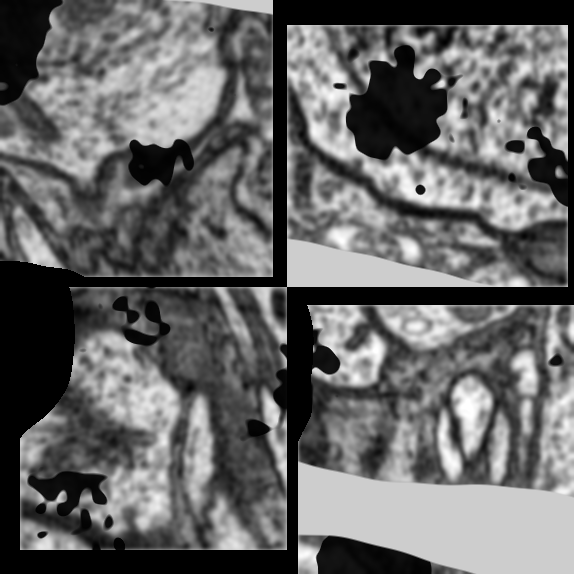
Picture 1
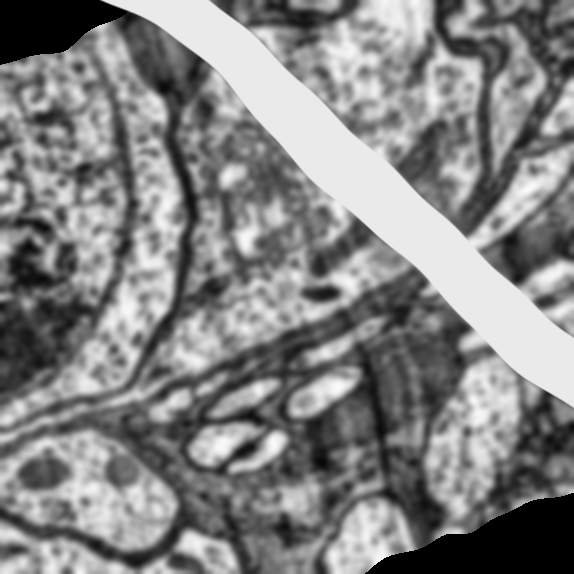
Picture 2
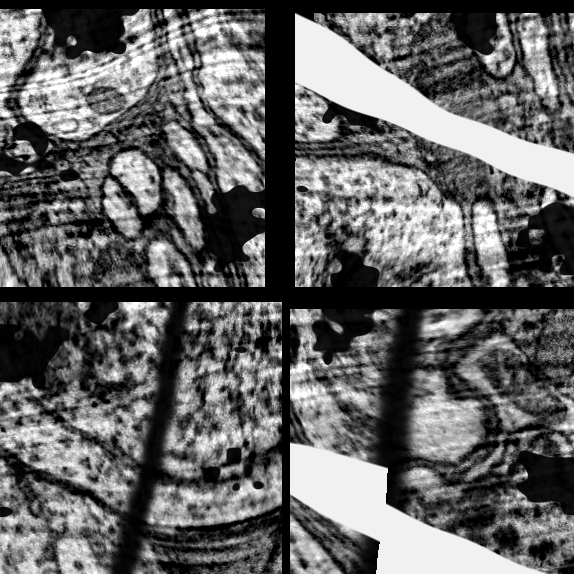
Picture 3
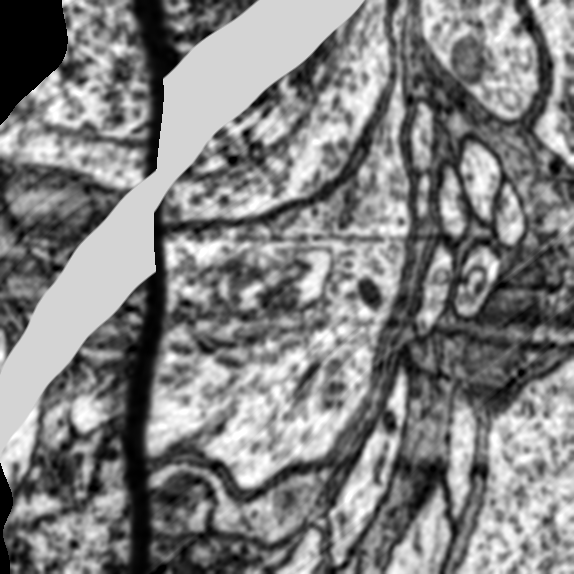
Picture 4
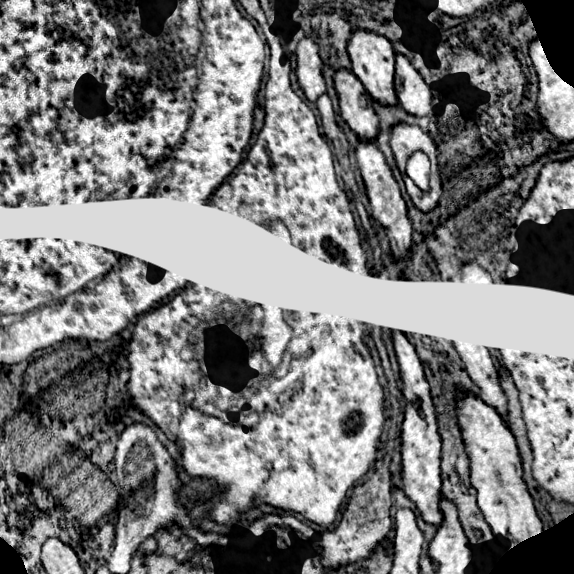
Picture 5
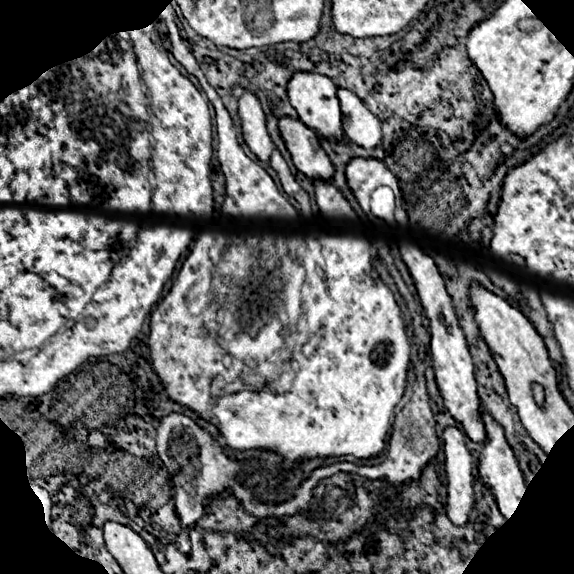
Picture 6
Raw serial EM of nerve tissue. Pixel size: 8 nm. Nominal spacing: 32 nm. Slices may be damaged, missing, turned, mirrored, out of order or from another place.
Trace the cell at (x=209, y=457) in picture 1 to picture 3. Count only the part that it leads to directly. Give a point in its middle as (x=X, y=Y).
(x=491, y=254)

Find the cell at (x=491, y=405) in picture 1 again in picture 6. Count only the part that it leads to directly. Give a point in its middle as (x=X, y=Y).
(x=317, y=101)

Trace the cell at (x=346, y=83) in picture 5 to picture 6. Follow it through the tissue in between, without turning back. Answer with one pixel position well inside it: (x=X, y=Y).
(x=309, y=155)

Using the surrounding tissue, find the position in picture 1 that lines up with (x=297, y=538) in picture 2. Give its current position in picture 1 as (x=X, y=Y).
(x=365, y=455)

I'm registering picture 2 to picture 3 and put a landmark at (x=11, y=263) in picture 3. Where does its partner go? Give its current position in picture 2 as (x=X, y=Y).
(x=332, y=537)

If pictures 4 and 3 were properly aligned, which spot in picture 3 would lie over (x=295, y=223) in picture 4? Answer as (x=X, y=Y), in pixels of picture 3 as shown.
(x=81, y=509)

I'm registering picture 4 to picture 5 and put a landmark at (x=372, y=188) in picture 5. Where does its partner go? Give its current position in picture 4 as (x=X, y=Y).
(x=431, y=266)

